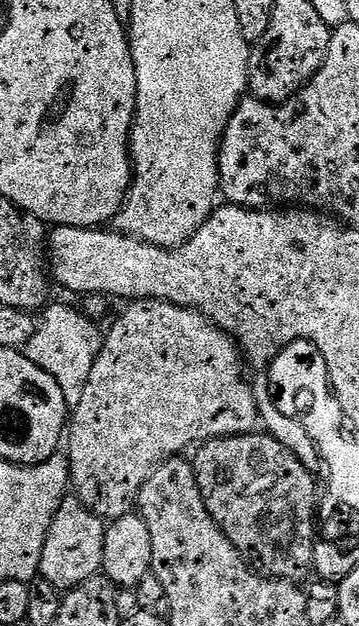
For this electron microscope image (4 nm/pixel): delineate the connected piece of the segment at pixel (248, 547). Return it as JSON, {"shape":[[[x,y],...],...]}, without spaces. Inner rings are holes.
{"shape":[[[250,434],[248,436],[224,436],[223,438],[215,438],[214,440],[206,440],[204,444],[200,445],[200,447],[196,449],[196,452],[197,457],[192,457],[191,463],[193,465],[193,469],[195,470],[195,478],[199,482],[199,490],[203,494],[203,502],[207,506],[207,510],[211,514],[211,518],[213,519],[213,521],[218,524],[218,526],[223,530],[223,534],[229,539],[230,542],[233,543],[233,545],[235,546],[235,550],[239,555],[241,555],[241,557],[243,557],[246,564],[248,564],[254,572],[271,580],[287,580],[290,582],[301,582],[301,579],[303,579],[304,576],[308,574],[308,572],[312,573],[314,571],[313,553],[315,549],[313,549],[310,545],[310,531],[315,526],[315,519],[313,520],[313,514],[315,518],[315,513],[318,511],[319,508],[319,491],[317,492],[317,484],[315,481],[313,481],[312,475],[314,475],[314,473],[310,471],[310,469],[305,468],[303,462],[301,462],[299,458],[297,458],[295,454],[287,448],[287,446],[281,445],[280,442],[275,439],[275,437],[268,434]]]}

